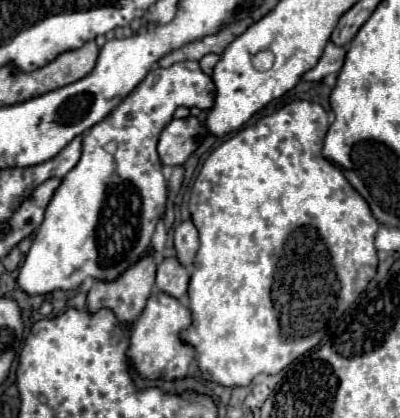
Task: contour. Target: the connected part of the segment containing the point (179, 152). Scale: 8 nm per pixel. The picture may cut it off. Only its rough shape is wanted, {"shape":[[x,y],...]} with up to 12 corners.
{"shape":[[196,117],[172,119],[158,139],[164,165],[182,165],[204,135]]}

